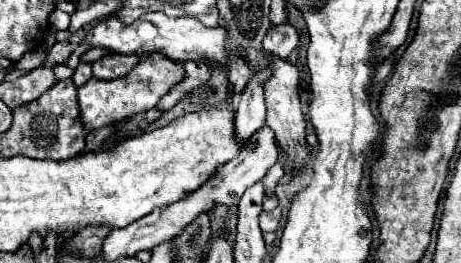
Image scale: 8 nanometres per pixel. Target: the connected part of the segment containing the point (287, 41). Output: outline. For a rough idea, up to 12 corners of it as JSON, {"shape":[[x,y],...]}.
{"shape":[[285,23],[271,27],[263,41],[267,53],[287,59],[299,45],[299,31]]}

